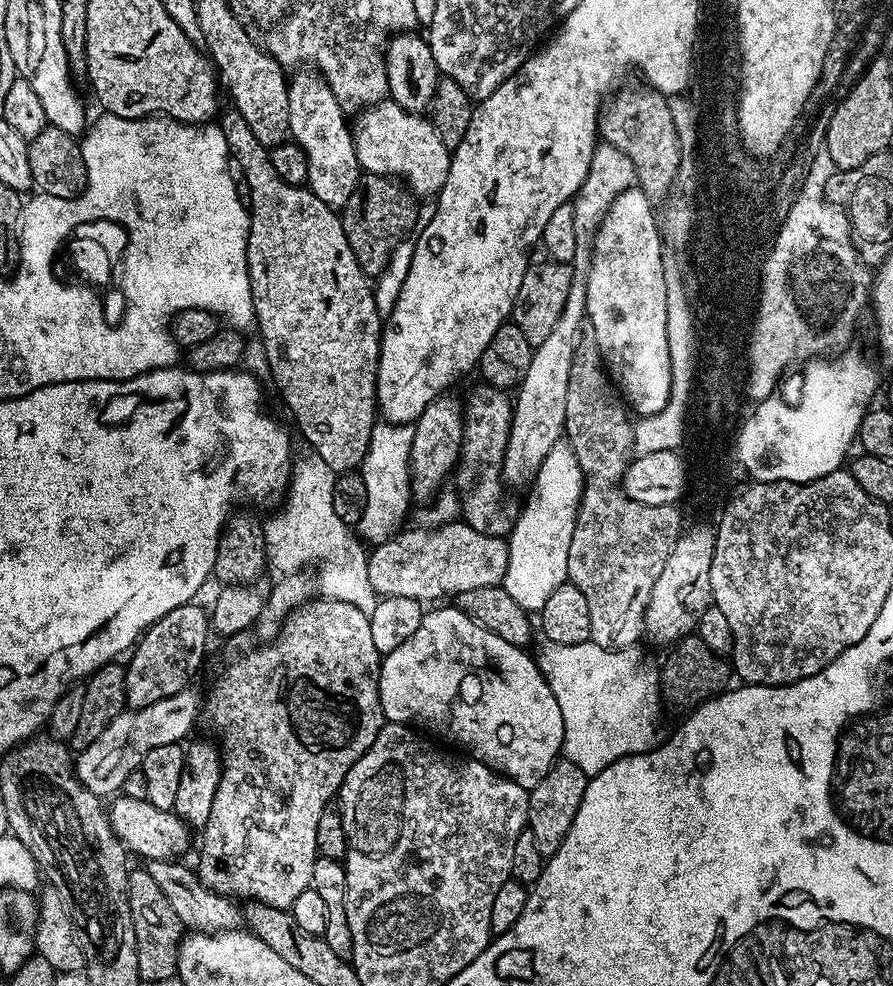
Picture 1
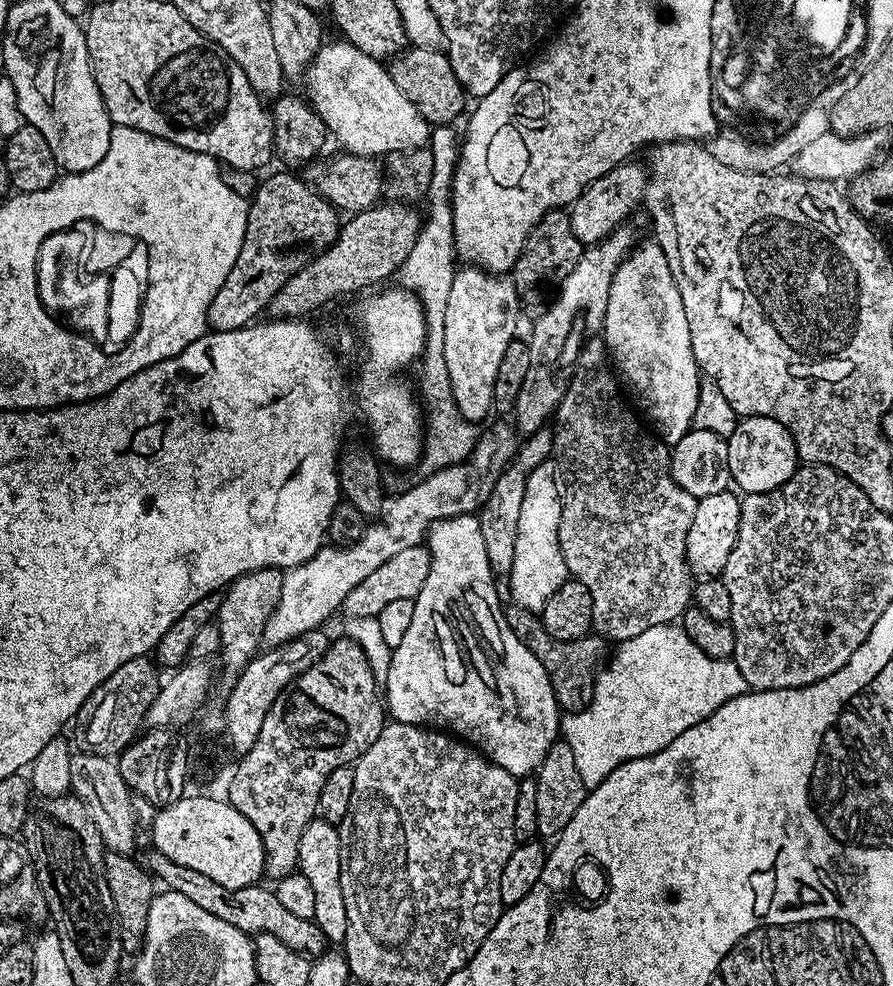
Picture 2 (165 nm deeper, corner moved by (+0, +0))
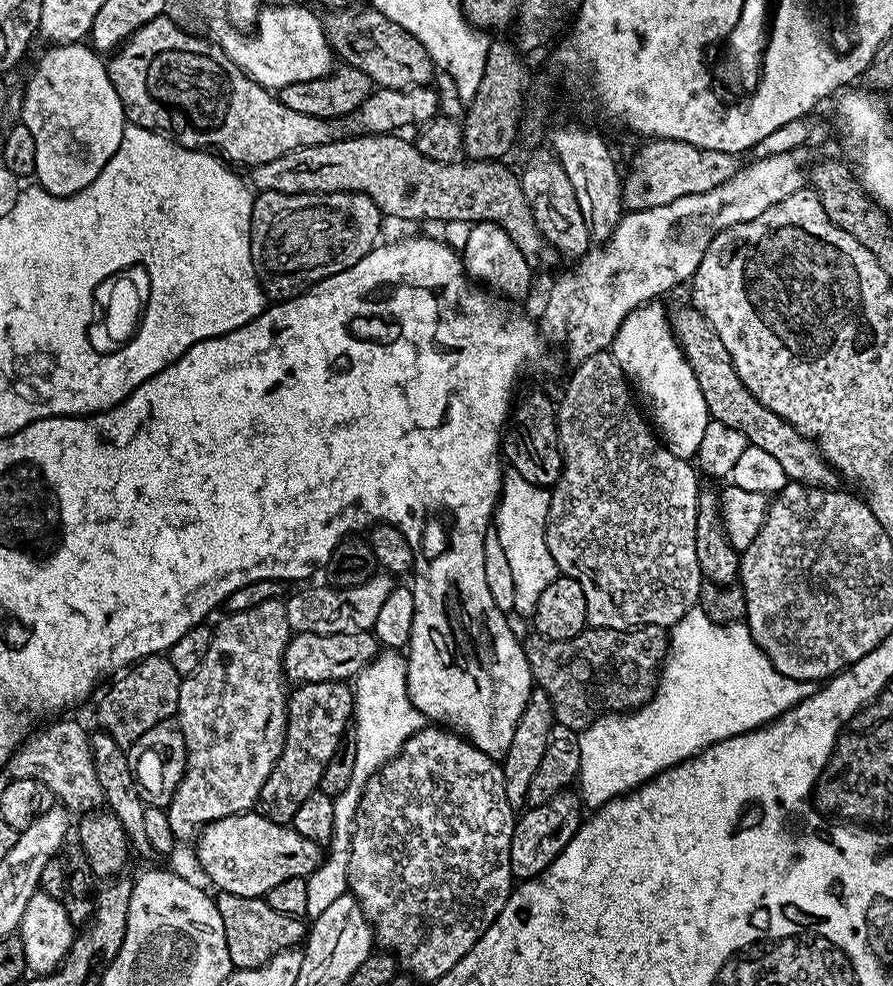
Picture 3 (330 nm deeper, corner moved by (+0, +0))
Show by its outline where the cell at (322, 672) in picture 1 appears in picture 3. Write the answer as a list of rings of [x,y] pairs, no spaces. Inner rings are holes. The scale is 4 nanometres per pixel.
[[[343,680],[301,684],[293,689],[288,698],[288,733],[284,749],[270,778],[266,778],[258,801],[263,816],[285,826],[291,825],[298,806],[319,789],[322,770],[326,770],[326,762],[334,758],[334,750],[338,750],[354,716],[354,692]]]

